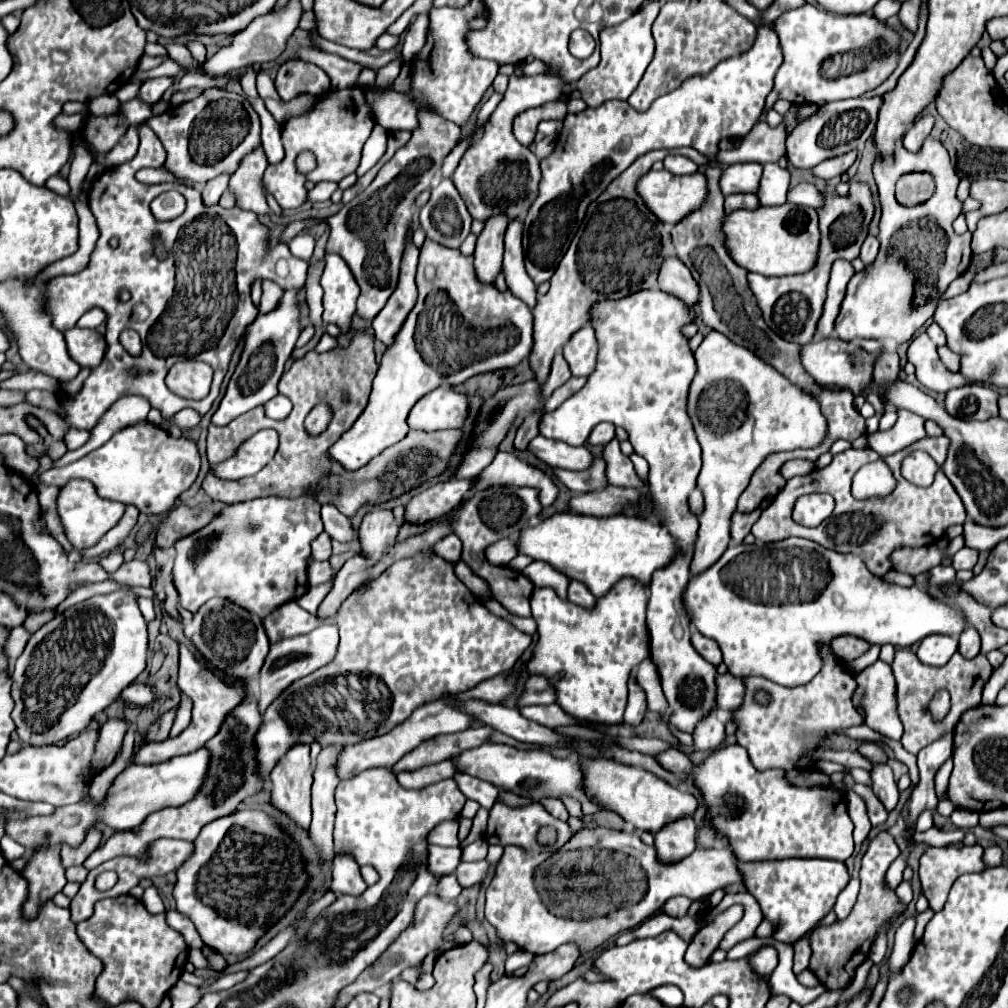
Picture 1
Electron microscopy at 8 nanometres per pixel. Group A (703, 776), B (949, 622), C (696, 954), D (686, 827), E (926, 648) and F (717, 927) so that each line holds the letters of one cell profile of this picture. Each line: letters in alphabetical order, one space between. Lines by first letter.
A
B
C F
D
E

